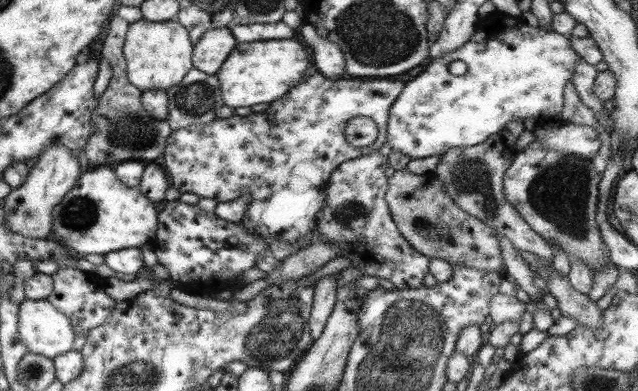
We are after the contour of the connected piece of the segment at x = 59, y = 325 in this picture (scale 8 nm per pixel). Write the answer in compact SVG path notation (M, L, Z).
M24 299L19 304L17 333L19 333L19 339L21 339L21 343L25 344L28 352L49 359L53 359L57 355L67 353L71 350L74 336L69 319L63 313L57 311L46 299Z

